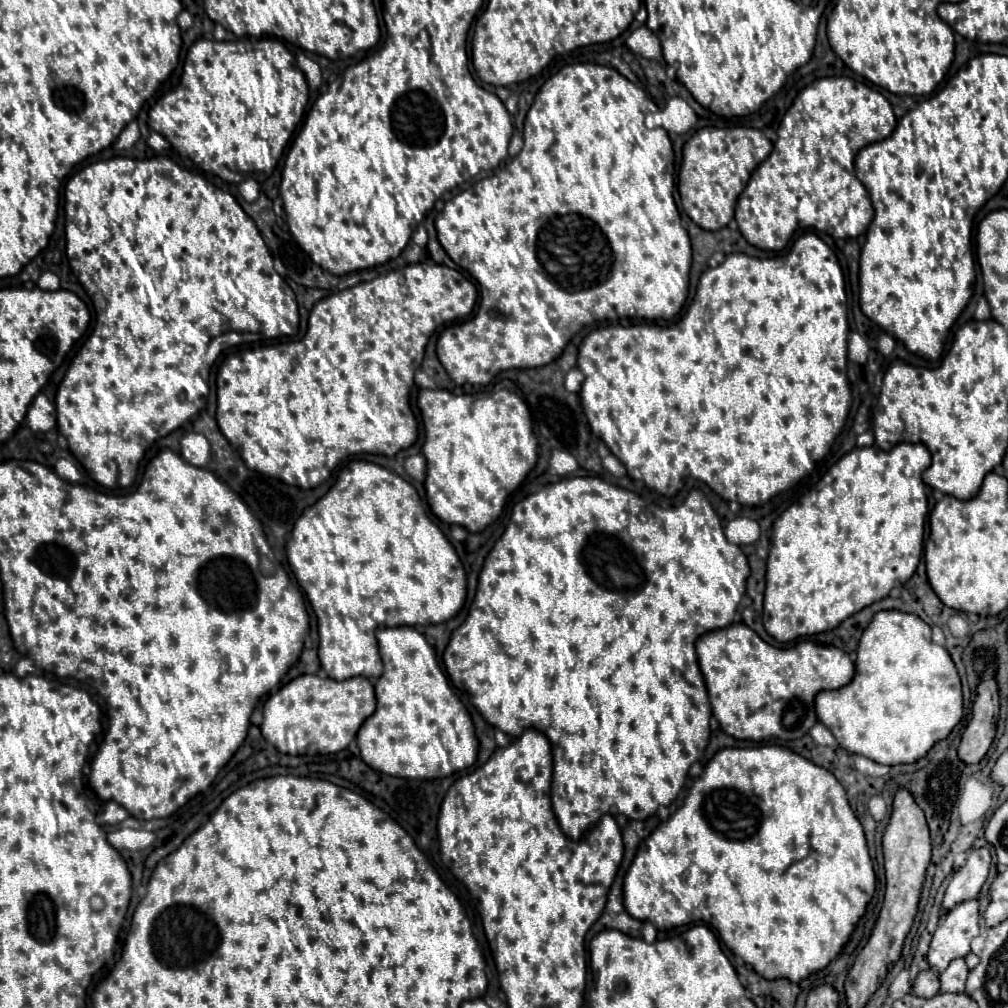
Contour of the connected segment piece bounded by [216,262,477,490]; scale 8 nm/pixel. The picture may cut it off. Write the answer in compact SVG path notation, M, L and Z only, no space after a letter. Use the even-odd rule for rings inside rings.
M421 262L421 264L407 266L401 274L405 278L403 284L399 284L397 272L391 272L391 274L385 274L385 276L377 276L369 282L357 284L353 288L347 288L343 292L337 292L329 298L323 298L311 310L309 330L307 330L305 338L299 340L299 342L261 346L261 348L239 352L239 354L235 352L235 354L229 354L223 360L223 364L219 366L219 372L217 372L216 421L218 427L221 428L221 432L225 434L225 438L233 448L241 452L245 464L251 470L257 470L261 474L269 474L273 478L281 478L283 482L289 482L291 486L301 486L303 490L309 490L309 488L317 488L327 478L331 478L333 470L353 454L395 456L397 452L415 444L415 440L419 436L419 430L417 430L417 420L415 420L415 416L411 412L411 406L409 406L409 396L411 396L411 388L413 388L413 374L423 362L425 346L427 346L431 334L439 326L443 326L447 322L453 322L453 320L463 320L473 312L473 306L477 302L477 288L461 272L457 272L453 268L447 268L447 266L441 266L441 264Z

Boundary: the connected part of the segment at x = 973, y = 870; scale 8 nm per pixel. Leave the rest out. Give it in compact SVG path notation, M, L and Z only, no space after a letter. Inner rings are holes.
M969 848L965 866L955 872L955 876L947 886L947 892L943 898L945 910L951 910L957 902L975 898L987 880L989 866L991 866L989 848Z

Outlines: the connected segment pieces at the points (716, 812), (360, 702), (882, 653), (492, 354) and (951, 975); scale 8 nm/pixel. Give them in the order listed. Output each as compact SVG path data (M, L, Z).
M759 746L759 748L725 748L715 754L715 758L705 766L703 776L693 780L693 786L689 788L689 796L685 798L683 806L641 844L641 850L637 852L631 864L623 886L625 886L623 892L625 908L633 918L641 922L651 922L657 930L673 930L699 922L713 926L719 932L725 946L733 954L741 956L747 964L751 964L753 970L761 974L765 980L787 978L791 982L801 982L813 972L823 970L831 960L837 958L837 954L849 942L851 934L857 928L857 922L865 914L867 904L875 894L875 872L863 828L855 812L851 810L845 790L837 782L837 778L829 770L815 766L813 762L801 758L799 754L787 748Z
M303 674L267 698L263 704L265 720L261 724L261 734L283 754L337 754L349 746L375 708L375 686L367 678L337 682L319 678L317 674Z
M897 610L875 614L859 640L855 670L855 678L845 688L815 696L819 722L823 722L835 740L851 754L861 754L885 766L913 764L925 758L939 740L945 740L963 718L963 692L957 668L949 652L933 642L931 626L915 614Z
M571 64L561 68L555 76L551 76L541 90L535 96L533 106L527 112L525 118L525 146L519 152L515 160L511 160L507 166L499 170L499 174L491 178L483 178L481 182L469 186L467 190L459 192L455 198L451 198L443 212L439 212L435 220L437 236L449 258L467 270L481 286L481 302L479 310L471 318L473 326L467 326L463 322L461 326L449 326L441 332L437 342L437 356L451 376L455 384L479 384L487 386L499 372L511 370L511 368L539 368L555 358L559 358L569 344L569 340L583 328L593 322L619 322L625 318L631 320L673 320L689 294L689 268L691 268L691 240L687 230L681 226L681 216L673 200L675 190L675 154L669 140L669 134L665 134L663 128L647 130L645 128L645 114L657 112L657 104L635 84L631 84L625 76L621 76L617 70L597 64Z
M955 958L941 974L941 990L939 992L965 992L965 982L967 982L967 964L965 958Z

